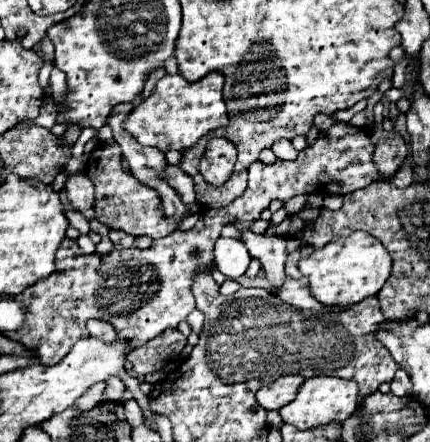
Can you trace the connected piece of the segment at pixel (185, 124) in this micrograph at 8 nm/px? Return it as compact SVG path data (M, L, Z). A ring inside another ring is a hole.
M209 73L195 83L185 81L181 75L165 75L155 85L153 93L147 99L143 99L137 107L133 107L133 111L125 117L123 127L141 145L157 147L163 153L171 149L183 151L195 145L211 129L217 129L229 123L225 101L221 97L223 81L225 79L221 73Z

